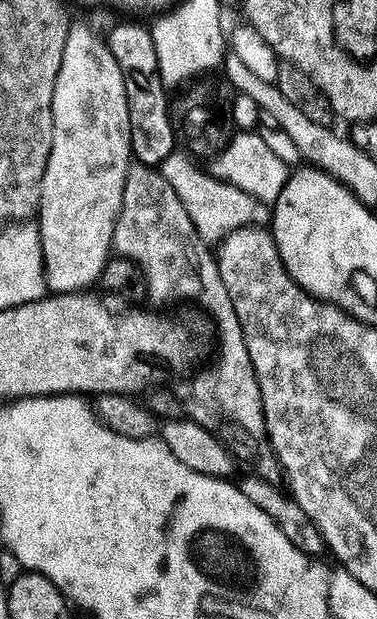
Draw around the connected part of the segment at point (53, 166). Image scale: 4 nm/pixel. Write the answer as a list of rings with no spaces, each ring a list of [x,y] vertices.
[[[72,22],[69,37],[65,37],[65,49],[61,53],[57,81],[53,85],[51,108],[51,152],[41,177],[37,212],[44,273],[48,292],[81,291],[90,288],[90,283],[98,284],[102,280],[107,260],[112,258],[115,222],[121,213],[127,171],[133,162],[129,101],[125,97],[125,77],[121,77],[121,65],[117,65],[113,53],[109,53],[106,38],[87,27],[86,22]]]

